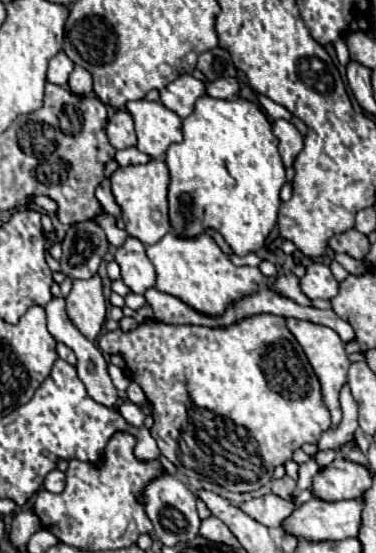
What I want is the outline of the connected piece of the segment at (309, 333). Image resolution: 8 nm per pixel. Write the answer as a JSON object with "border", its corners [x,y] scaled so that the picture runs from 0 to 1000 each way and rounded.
{"border":[[[763,577],[763,591],[769,599],[785,606],[785,613],[795,617],[795,624],[806,627],[848,693],[854,693],[854,711],[859,711],[859,725],[864,725],[864,736],[875,740],[880,747],[880,761],[886,761],[886,772],[902,769],[907,761],[907,736],[902,736],[902,707],[907,700],[918,696],[923,689],[923,667],[928,667],[928,649],[923,649],[923,638],[918,638],[918,624],[907,620],[902,606],[864,591],[864,588],[838,588],[838,584],[822,584],[822,580],[790,580],[790,577]]]}

